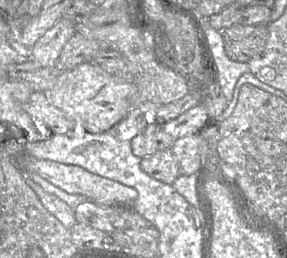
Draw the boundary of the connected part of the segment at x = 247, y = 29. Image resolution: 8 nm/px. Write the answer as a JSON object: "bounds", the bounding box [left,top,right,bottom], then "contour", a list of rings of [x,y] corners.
{"bounds":[219,23,268,63],"contour":[[[237,23],[219,32],[228,58],[241,63],[260,57],[268,40],[267,25]]]}

